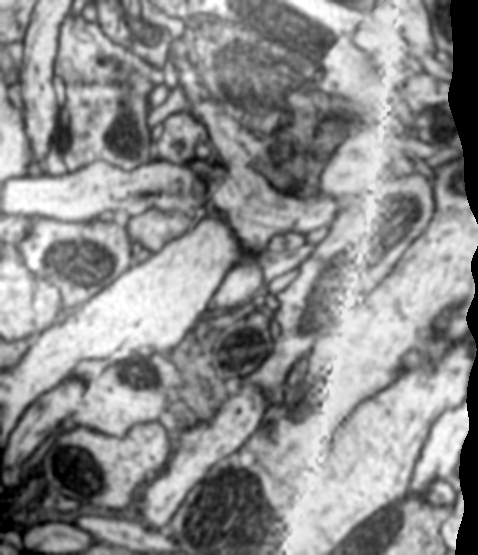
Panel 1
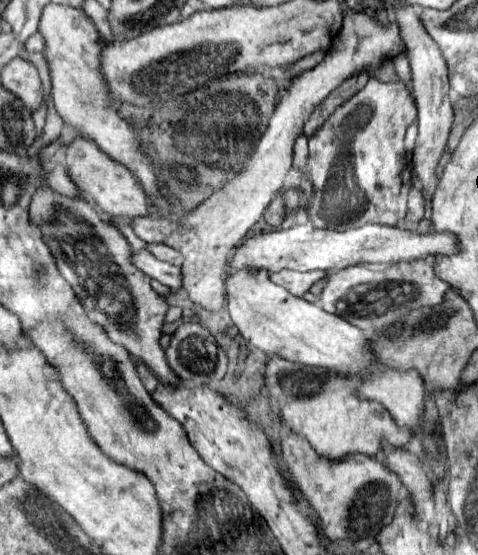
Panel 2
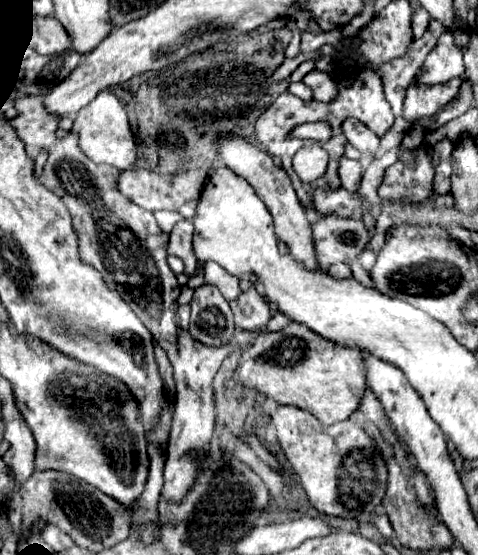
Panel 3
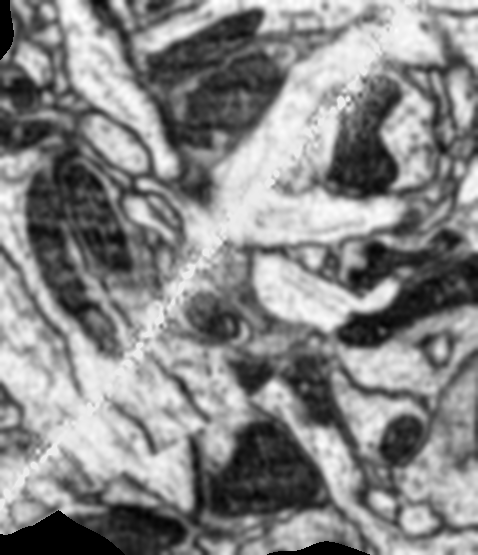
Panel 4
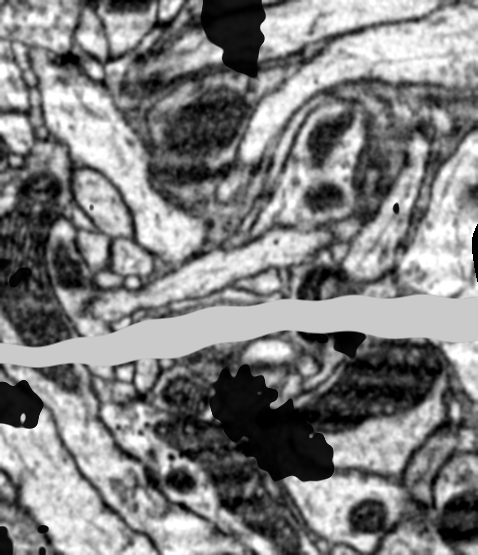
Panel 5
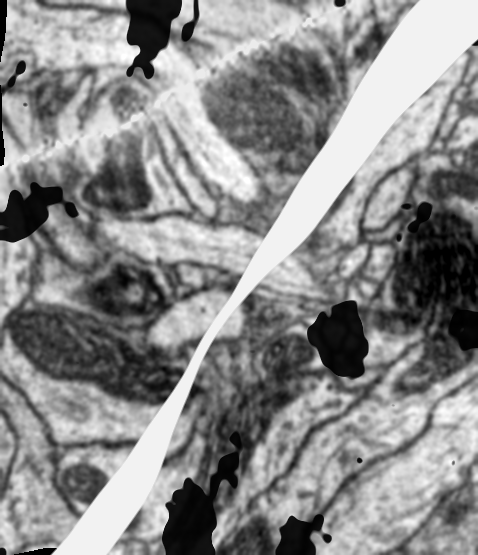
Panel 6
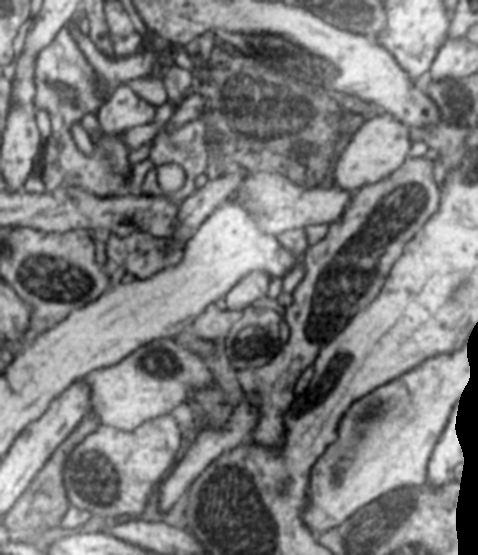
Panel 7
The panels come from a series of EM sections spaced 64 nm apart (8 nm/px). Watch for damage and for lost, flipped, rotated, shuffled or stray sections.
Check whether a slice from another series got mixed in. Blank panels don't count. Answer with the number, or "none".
none

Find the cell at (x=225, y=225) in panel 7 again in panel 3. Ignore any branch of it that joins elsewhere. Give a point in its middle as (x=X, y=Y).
(x=228, y=225)

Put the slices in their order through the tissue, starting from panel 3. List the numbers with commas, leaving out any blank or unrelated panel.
3, 7, 1, 2, 4, 6, 5

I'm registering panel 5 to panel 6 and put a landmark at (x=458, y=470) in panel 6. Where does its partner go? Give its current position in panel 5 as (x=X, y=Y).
(x=21, y=494)

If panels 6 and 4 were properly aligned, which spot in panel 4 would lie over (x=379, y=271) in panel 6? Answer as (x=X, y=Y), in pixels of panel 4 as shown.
(x=131, y=215)

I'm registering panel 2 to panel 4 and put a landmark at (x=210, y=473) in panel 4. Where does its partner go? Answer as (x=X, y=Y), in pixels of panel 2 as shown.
(x=182, y=540)

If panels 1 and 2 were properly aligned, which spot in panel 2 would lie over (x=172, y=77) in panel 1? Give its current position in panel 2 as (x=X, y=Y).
(x=295, y=133)

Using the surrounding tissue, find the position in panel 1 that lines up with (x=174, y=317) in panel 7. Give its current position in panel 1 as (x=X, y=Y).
(x=162, y=328)

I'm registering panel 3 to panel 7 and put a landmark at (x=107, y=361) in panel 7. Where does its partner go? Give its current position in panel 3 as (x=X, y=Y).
(x=359, y=351)

